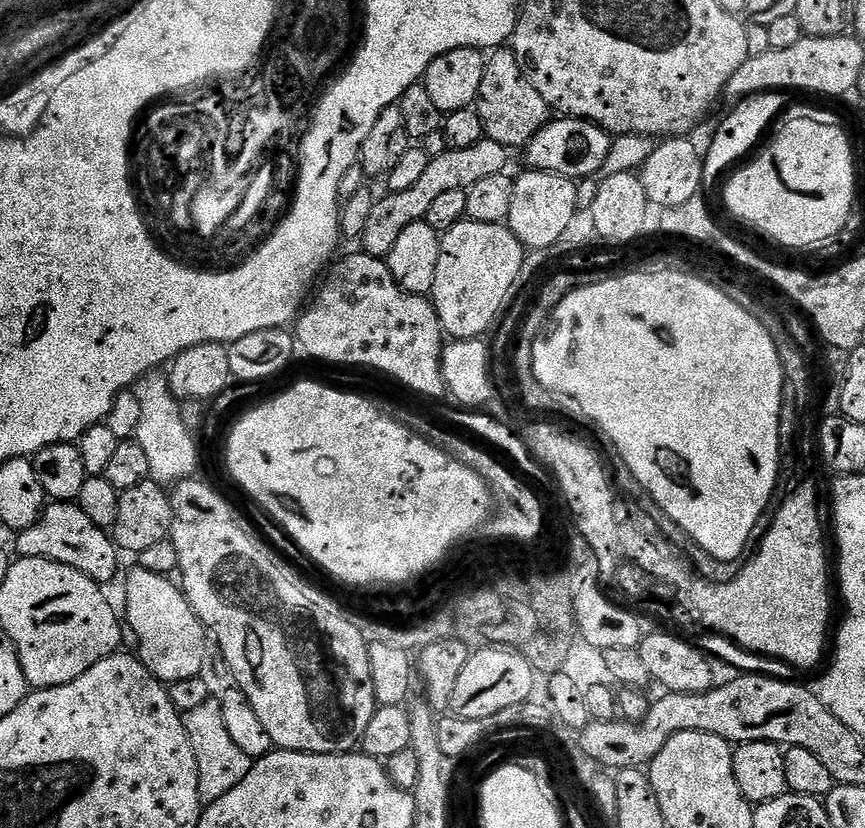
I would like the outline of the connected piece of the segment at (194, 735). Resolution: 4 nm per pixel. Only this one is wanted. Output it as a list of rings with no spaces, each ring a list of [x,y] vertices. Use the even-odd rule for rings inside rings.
[[[216,698],[202,702],[202,706],[183,713],[183,717],[190,746],[194,746],[194,758],[198,762],[200,803],[207,806],[218,802],[222,794],[230,794],[230,790],[234,790],[234,786],[238,786],[238,782],[246,778],[254,760],[240,749],[239,742],[232,737],[232,732],[228,729],[228,720],[224,717],[224,708]]]

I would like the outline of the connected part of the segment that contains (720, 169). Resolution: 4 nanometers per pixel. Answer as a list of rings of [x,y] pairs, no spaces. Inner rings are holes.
[[[783,91],[762,92],[755,96],[741,99],[735,105],[736,108],[720,124],[720,136],[716,136],[704,156],[704,182],[705,185],[723,185],[729,176],[733,176],[738,170],[742,170],[752,157],[763,148],[768,147],[768,141],[772,139],[781,123],[780,115],[784,112]]]

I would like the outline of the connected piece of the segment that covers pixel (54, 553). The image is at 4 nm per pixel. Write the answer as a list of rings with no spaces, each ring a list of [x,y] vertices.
[[[72,502],[49,503],[34,526],[19,533],[15,540],[21,557],[53,560],[62,566],[70,566],[97,582],[114,579],[116,567],[122,559],[115,539],[105,529],[90,522],[84,511]]]

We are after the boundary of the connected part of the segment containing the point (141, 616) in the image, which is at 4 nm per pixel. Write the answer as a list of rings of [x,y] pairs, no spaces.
[[[133,568],[124,588],[124,608],[128,611],[126,623],[136,635],[135,647],[140,661],[165,686],[201,675],[208,660],[210,633],[194,614],[181,585],[169,577],[150,574],[145,568]]]

